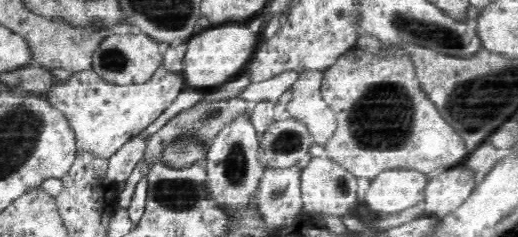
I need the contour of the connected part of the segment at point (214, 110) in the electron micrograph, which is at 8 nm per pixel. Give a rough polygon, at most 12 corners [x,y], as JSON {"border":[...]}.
{"border":[[233,98],[182,111],[145,139],[144,163],[164,163],[176,143],[209,149],[252,106]]}

